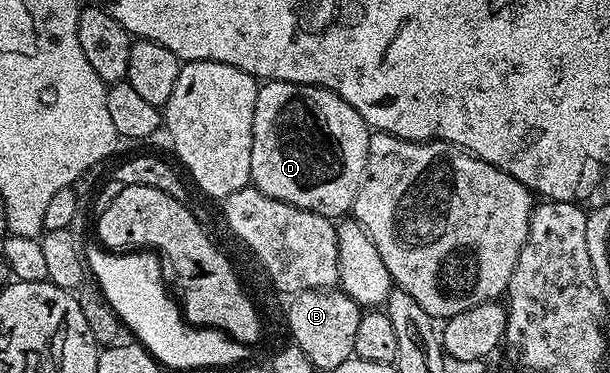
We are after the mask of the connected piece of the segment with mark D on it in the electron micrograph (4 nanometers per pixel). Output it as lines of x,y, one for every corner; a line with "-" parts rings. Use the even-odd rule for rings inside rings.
276,79
264,82
257,93
253,109
253,153
251,183
261,193
294,207
312,211
335,221
352,210
365,173
369,141
373,131
337,93
317,85
301,85

